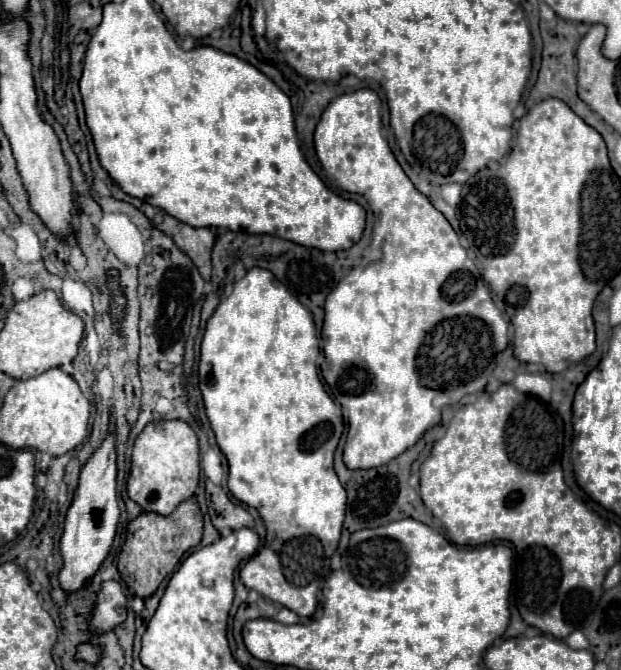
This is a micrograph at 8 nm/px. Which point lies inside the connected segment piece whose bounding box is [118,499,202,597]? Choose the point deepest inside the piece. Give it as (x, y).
(162, 540)

